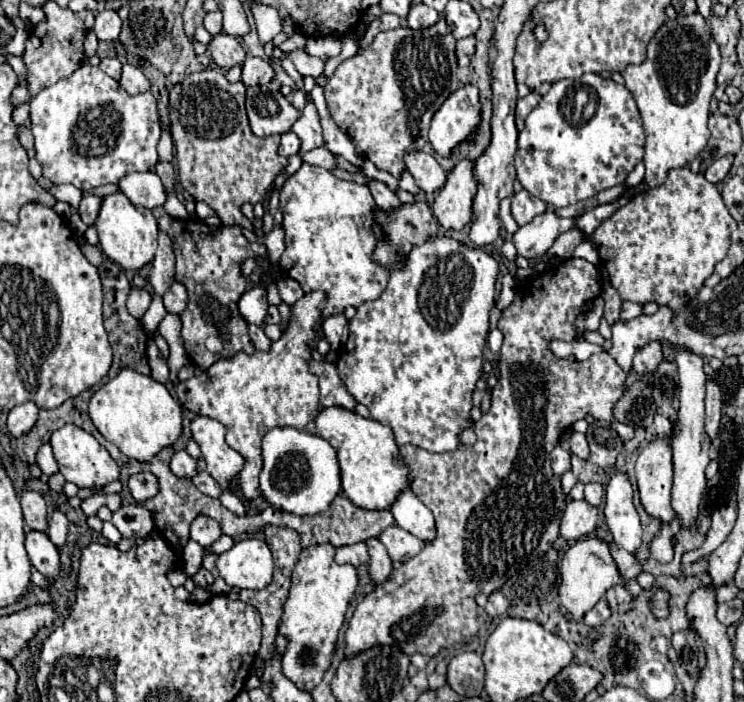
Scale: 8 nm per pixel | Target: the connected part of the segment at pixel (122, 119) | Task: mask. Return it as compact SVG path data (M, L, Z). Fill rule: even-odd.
M82 63L72 77L42 89L30 103L30 117L36 161L42 165L44 177L54 185L72 183L74 187L88 191L106 183L118 183L124 175L134 171L150 171L158 161L156 145L160 141L160 115L152 93L148 91L130 97L118 81L90 63Z

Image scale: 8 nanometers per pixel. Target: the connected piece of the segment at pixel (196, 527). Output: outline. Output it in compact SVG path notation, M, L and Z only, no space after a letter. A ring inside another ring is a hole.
M198 515L190 523L190 539L200 543L202 547L212 545L220 535L222 535L220 525L212 517L208 517L208 515Z

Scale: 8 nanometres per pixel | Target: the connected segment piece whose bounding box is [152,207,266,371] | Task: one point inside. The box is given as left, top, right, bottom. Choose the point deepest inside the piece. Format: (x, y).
(208, 261)

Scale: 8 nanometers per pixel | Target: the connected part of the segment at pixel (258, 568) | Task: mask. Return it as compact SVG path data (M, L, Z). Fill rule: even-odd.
M242 539L218 557L216 569L230 587L262 589L272 581L272 553L262 539Z

